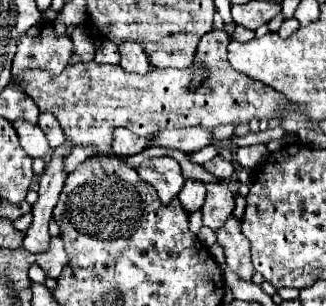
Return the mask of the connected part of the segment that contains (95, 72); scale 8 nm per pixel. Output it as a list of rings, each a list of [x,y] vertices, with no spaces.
[[[211,30],[209,34],[205,34],[201,38],[201,42],[197,46],[197,56],[205,62],[205,68],[209,70],[211,76],[195,92],[187,90],[187,84],[191,78],[189,68],[187,70],[163,68],[163,70],[151,70],[145,76],[141,76],[141,74],[125,72],[121,66],[109,66],[109,64],[99,66],[93,60],[69,64],[57,76],[45,72],[45,70],[39,70],[39,68],[25,70],[19,76],[19,86],[39,106],[41,112],[49,110],[57,116],[67,140],[75,142],[75,146],[95,144],[99,154],[107,154],[111,150],[113,132],[119,126],[123,126],[139,136],[149,136],[163,128],[187,128],[187,126],[217,128],[221,124],[249,124],[253,118],[257,118],[257,120],[275,120],[277,118],[277,120],[281,120],[281,128],[285,128],[289,132],[297,132],[301,122],[309,122],[309,118],[305,118],[301,114],[301,110],[293,110],[293,106],[291,108],[285,106],[285,102],[281,102],[281,94],[277,94],[273,88],[233,70],[227,60],[227,44],[229,44],[229,36],[223,30]]]

